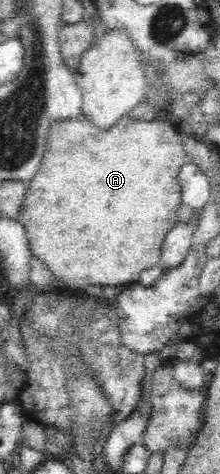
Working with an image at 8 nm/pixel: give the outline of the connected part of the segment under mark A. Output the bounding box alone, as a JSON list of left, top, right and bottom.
[20,113,188,290]

